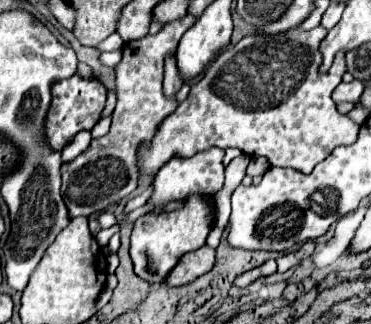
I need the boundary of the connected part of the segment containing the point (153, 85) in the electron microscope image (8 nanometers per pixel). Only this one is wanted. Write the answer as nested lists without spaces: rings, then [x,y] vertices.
[[[185,16],[183,20],[165,24],[155,36],[143,36],[123,46],[123,58],[115,66],[117,106],[113,110],[111,130],[101,138],[93,138],[85,152],[81,152],[75,160],[65,162],[61,166],[63,174],[61,196],[71,212],[71,218],[89,216],[91,212],[101,210],[101,206],[119,202],[119,196],[127,196],[135,190],[139,178],[137,144],[151,140],[155,128],[177,108],[177,102],[165,98],[161,90],[165,58],[177,50],[181,36],[193,24],[195,18]]]

